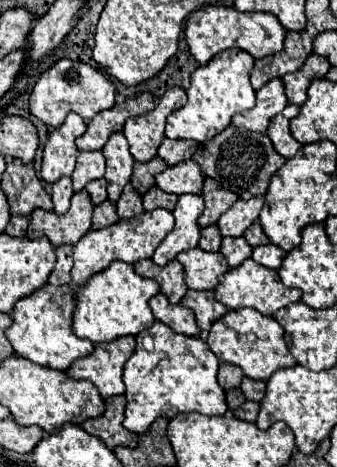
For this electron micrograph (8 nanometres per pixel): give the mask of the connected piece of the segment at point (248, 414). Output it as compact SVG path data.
M246 400L240 408L236 408L236 410L234 410L234 416L236 416L236 418L240 418L240 420L256 422L258 408L260 408L260 404L258 404L258 402L250 402L250 400Z

